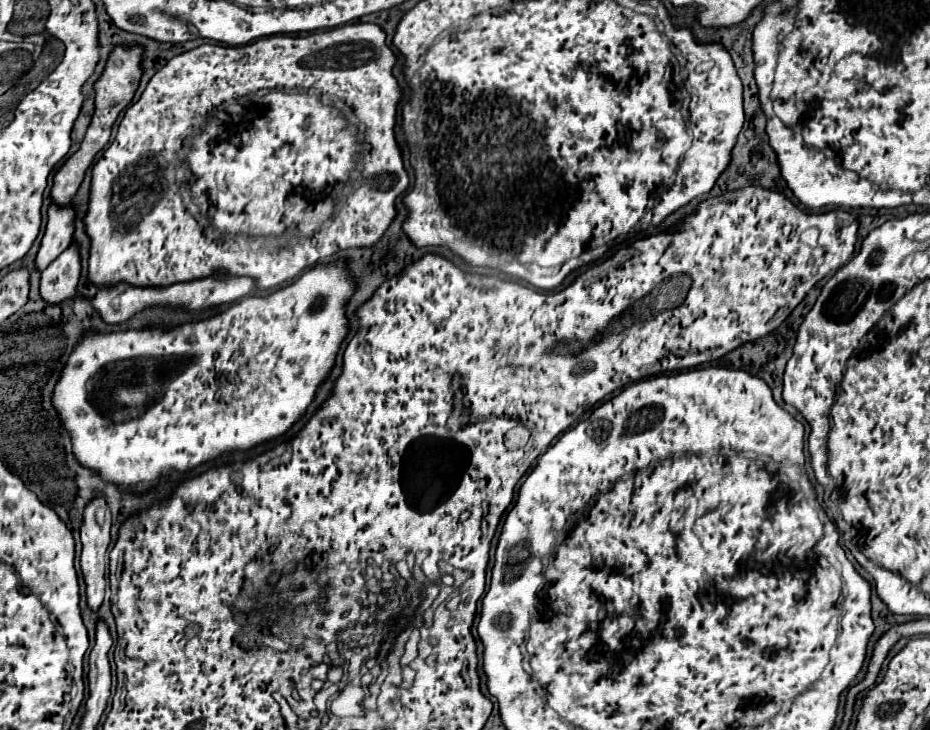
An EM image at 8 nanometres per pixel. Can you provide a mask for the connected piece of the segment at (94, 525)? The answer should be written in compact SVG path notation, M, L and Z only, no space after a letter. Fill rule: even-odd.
M95 497L83 509L81 535L81 571L87 583L87 603L93 611L99 609L105 595L105 553L109 547L111 513L105 499Z

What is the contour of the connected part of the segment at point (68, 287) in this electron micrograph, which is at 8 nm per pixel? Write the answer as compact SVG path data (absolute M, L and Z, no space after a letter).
M71 245L63 251L43 273L39 293L47 305L59 305L75 297L75 289L81 275L81 259L77 247Z

